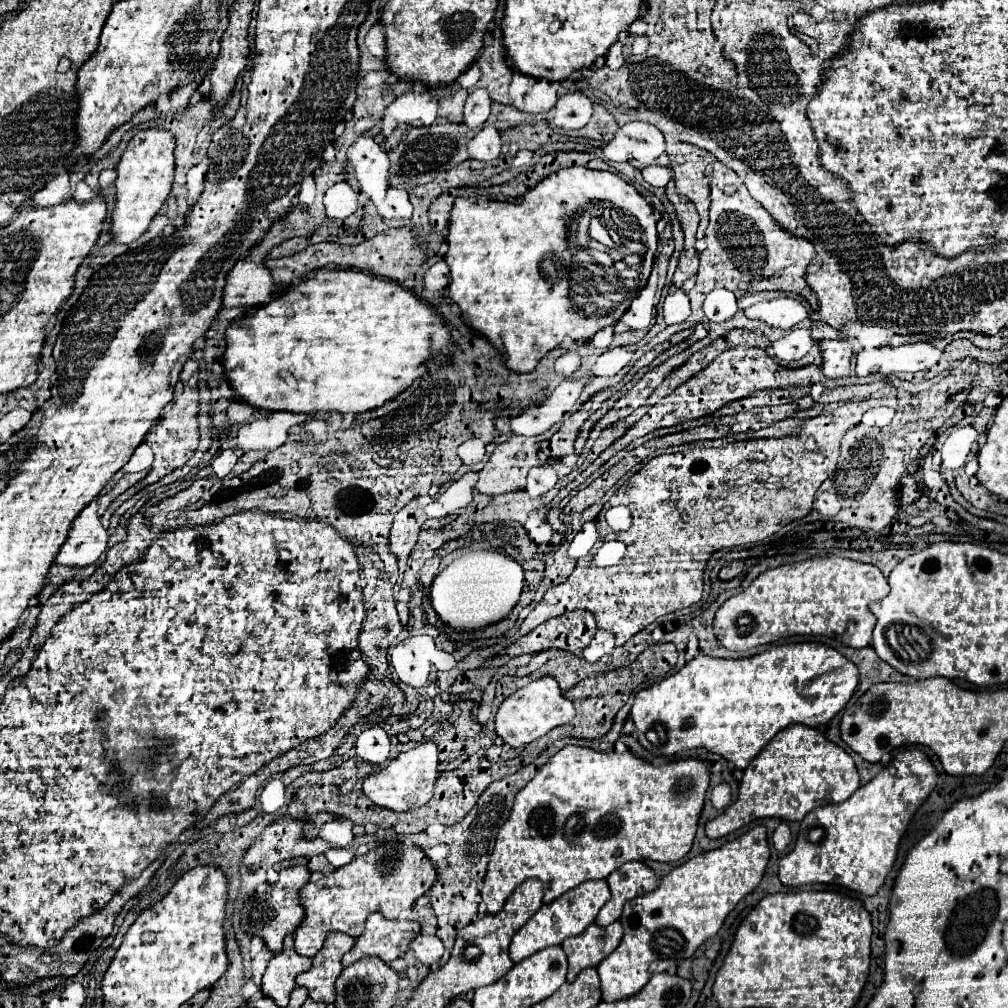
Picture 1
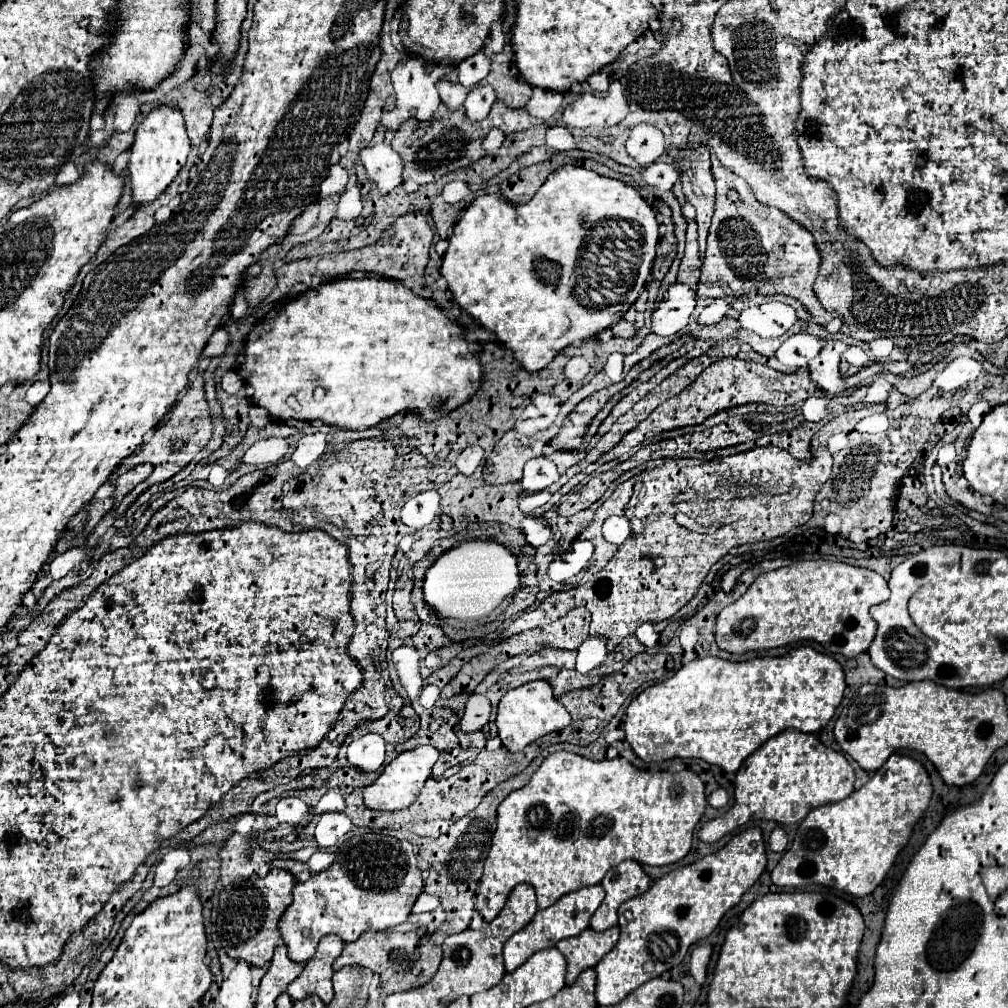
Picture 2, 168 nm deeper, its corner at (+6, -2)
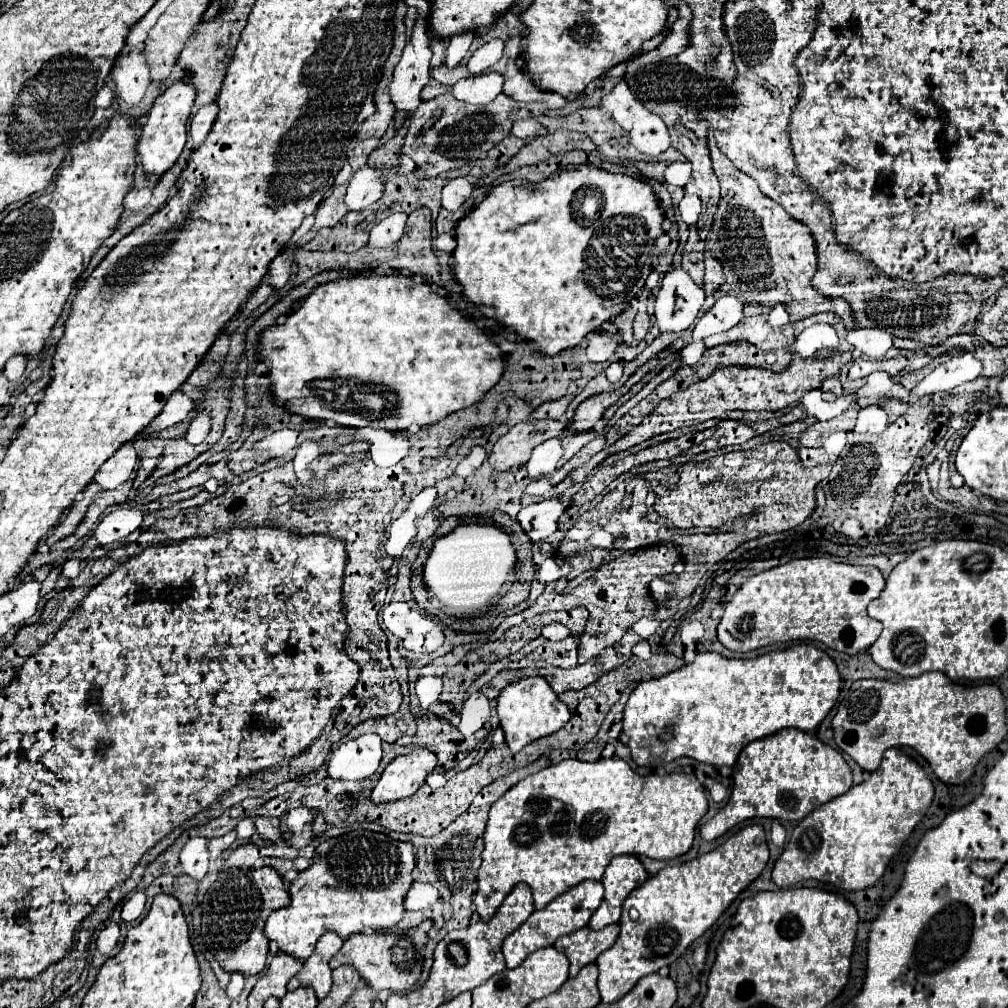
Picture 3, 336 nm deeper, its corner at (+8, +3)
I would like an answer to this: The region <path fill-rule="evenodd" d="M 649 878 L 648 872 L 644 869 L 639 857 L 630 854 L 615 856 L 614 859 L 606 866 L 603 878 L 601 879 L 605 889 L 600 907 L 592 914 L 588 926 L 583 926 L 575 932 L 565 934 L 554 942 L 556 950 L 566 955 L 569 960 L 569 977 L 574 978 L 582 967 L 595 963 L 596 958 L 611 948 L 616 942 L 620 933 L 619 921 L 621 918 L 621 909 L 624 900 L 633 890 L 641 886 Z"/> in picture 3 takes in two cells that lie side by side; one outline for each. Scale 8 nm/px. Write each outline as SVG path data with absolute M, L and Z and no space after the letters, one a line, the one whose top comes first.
M630 854L615 856L601 879L605 893L600 907L590 917L589 928L598 931L619 923L624 900L648 878L649 874L639 857Z
M619 923L610 924L598 931L583 926L575 932L561 936L553 945L568 958L569 977L574 978L582 967L595 963L602 952L611 948L619 933Z

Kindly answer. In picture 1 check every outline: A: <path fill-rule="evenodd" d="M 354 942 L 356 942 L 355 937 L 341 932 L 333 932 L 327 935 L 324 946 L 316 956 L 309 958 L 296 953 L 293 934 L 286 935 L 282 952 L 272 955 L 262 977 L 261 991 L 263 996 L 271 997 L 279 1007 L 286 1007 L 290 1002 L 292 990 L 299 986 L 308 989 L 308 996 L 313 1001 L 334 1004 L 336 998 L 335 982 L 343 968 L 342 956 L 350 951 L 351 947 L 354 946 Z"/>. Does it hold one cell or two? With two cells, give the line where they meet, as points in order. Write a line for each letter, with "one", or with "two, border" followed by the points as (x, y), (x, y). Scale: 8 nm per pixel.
A: two, border (312, 958), (309, 967), (295, 978), (294, 981), (297, 985)

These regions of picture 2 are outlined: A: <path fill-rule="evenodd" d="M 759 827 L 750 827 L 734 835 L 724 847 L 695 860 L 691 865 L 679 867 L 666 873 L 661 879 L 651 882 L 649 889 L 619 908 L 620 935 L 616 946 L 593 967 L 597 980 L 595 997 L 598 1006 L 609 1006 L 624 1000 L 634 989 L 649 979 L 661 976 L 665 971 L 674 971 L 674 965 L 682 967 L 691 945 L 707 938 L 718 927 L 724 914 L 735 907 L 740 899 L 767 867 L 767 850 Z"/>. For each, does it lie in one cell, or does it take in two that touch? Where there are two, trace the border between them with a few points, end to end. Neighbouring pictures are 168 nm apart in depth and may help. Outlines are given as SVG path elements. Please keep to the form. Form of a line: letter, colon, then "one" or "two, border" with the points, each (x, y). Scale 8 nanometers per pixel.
A: one

